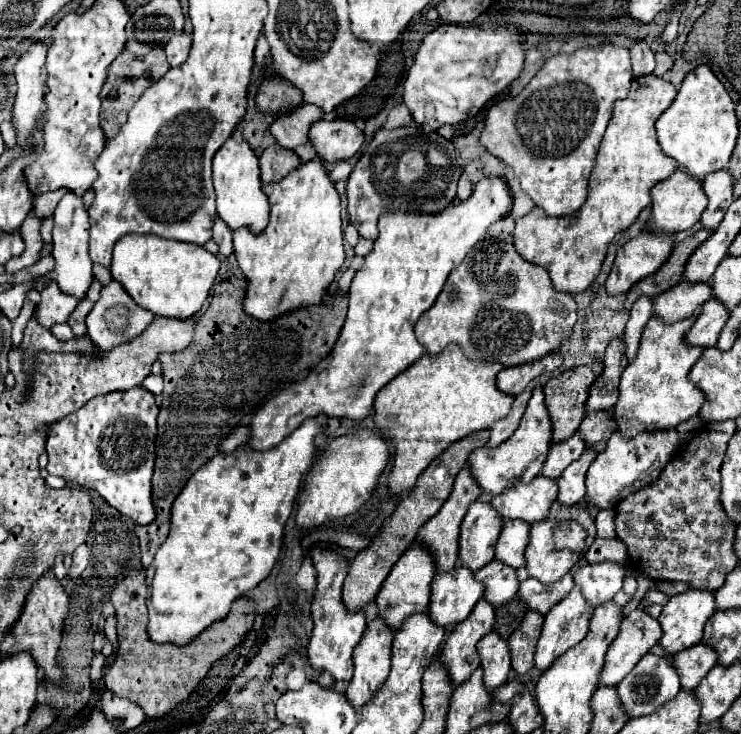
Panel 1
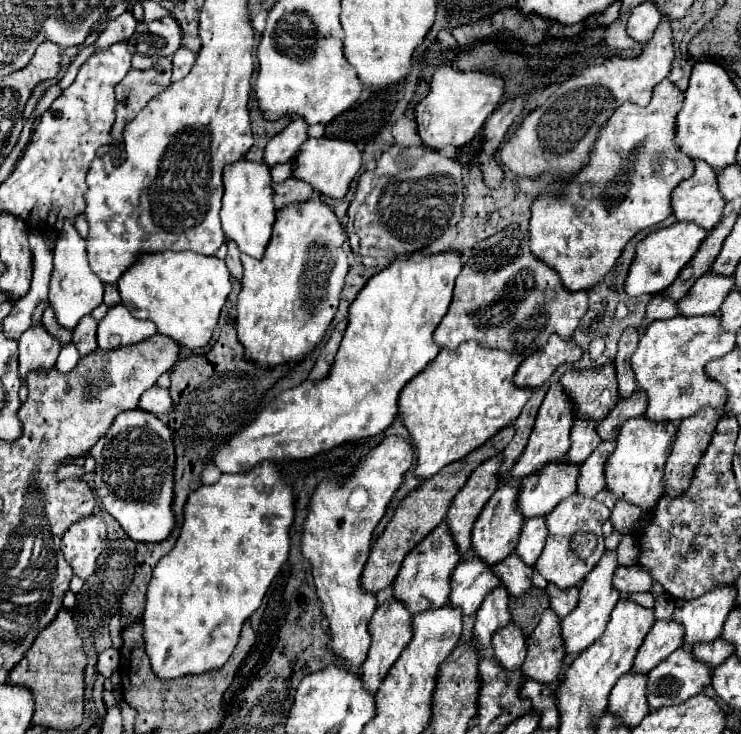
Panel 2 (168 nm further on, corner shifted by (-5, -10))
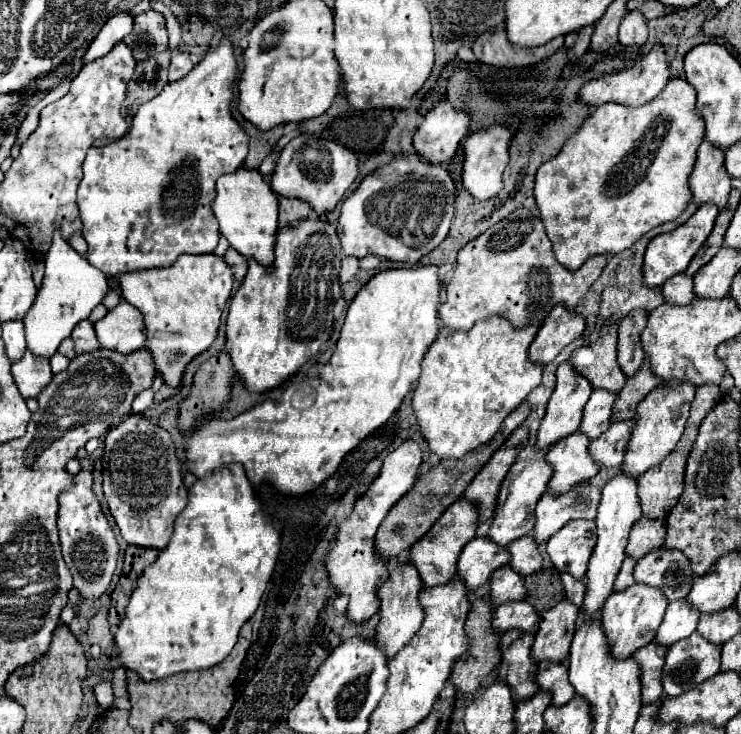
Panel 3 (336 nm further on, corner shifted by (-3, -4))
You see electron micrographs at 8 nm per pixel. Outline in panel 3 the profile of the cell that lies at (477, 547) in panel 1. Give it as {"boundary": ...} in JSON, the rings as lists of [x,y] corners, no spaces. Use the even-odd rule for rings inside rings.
{"boundary":[[[528,458],[528,460],[516,460],[510,468],[510,472],[506,474],[502,486],[500,486],[500,494],[498,494],[498,504],[494,510],[494,518],[488,530],[488,538],[500,546],[508,546],[510,542],[514,542],[514,538],[526,536],[532,526],[534,526],[534,518],[532,518],[532,510],[536,508],[536,502],[540,500],[540,496],[544,494],[544,486],[548,484],[548,478],[552,474],[552,468],[544,462],[544,458]]]}

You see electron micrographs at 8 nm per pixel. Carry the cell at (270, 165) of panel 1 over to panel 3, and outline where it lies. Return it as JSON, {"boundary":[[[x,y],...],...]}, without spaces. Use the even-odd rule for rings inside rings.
{"boundary":[[[280,198],[280,226],[292,226],[298,220],[312,218],[312,208],[300,198]]]}

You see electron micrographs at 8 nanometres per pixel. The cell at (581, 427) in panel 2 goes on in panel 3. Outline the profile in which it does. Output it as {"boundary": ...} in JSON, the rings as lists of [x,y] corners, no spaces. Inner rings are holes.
{"boundary":[[[594,390],[592,392],[590,400],[584,406],[582,424],[580,424],[580,432],[584,436],[588,436],[590,440],[596,440],[602,432],[608,430],[614,398],[616,396],[606,392],[606,390]]]}

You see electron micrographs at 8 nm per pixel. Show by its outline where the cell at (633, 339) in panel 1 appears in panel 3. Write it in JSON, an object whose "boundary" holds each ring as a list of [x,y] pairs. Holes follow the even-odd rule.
{"boundary":[[[676,274],[668,282],[660,286],[662,298],[668,304],[690,304],[694,300],[694,290],[692,290],[692,278],[686,278],[684,274]]]}

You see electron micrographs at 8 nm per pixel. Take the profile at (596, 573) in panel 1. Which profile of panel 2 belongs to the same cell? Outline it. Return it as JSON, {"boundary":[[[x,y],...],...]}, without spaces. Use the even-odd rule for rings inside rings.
{"boundary":[[[640,564],[628,566],[628,568],[618,568],[614,576],[614,586],[622,594],[632,594],[632,592],[650,592],[654,584],[654,578],[650,576],[648,570],[644,570]]]}

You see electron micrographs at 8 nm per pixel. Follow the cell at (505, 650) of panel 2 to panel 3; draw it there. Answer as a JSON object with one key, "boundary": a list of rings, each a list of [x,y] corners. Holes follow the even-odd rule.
{"boundary":[[[524,600],[506,602],[496,608],[492,628],[496,634],[504,634],[508,630],[520,630],[522,634],[536,634],[538,614]]]}

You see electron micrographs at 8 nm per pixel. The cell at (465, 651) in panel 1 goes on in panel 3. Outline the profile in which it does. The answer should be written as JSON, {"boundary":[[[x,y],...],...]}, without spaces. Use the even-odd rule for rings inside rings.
{"boundary":[[[508,564],[492,574],[492,578],[490,578],[492,608],[498,608],[504,602],[524,600],[524,596],[526,596],[526,588],[524,588],[522,576],[514,574],[514,570]]]}

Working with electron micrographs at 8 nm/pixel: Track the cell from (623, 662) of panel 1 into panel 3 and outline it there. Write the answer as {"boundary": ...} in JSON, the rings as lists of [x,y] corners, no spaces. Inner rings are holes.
{"boundary":[[[684,600],[670,602],[654,642],[660,646],[672,646],[682,638],[688,638],[696,630],[698,618],[700,618],[700,612],[696,612],[688,602]]]}

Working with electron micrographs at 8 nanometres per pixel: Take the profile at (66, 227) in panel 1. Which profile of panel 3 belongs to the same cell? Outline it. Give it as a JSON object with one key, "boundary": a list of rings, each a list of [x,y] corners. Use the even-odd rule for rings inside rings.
{"boundary":[[[60,232],[54,234],[44,262],[46,274],[32,308],[24,316],[24,326],[28,350],[32,350],[36,356],[50,358],[58,350],[60,342],[72,334],[74,326],[80,320],[86,320],[108,294],[108,278],[96,270],[80,252],[76,252],[60,236]]]}

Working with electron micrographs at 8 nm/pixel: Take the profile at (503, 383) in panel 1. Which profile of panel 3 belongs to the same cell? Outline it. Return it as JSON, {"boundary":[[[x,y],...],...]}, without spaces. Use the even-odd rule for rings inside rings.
{"boundary":[[[562,304],[552,310],[538,330],[534,342],[530,344],[530,362],[548,364],[552,362],[562,348],[566,348],[572,340],[580,338],[584,332],[584,318],[566,310]]]}

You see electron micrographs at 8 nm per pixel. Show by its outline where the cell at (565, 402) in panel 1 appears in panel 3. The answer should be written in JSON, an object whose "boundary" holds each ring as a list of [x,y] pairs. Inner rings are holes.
{"boundary":[[[608,324],[600,332],[600,340],[578,348],[570,356],[570,364],[580,372],[592,388],[602,388],[618,394],[624,388],[624,374],[616,362],[616,330],[618,324]]]}

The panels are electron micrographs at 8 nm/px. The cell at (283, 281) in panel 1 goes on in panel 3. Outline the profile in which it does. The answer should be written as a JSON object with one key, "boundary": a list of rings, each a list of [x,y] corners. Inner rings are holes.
{"boundary":[[[308,218],[308,222],[300,222],[300,226],[292,226],[292,230],[278,228],[272,266],[266,268],[248,258],[248,274],[240,290],[236,290],[230,300],[226,320],[226,350],[248,390],[264,392],[280,386],[328,340],[332,330],[332,310],[340,298],[340,254],[342,248],[336,236],[336,228],[326,220]]]}

